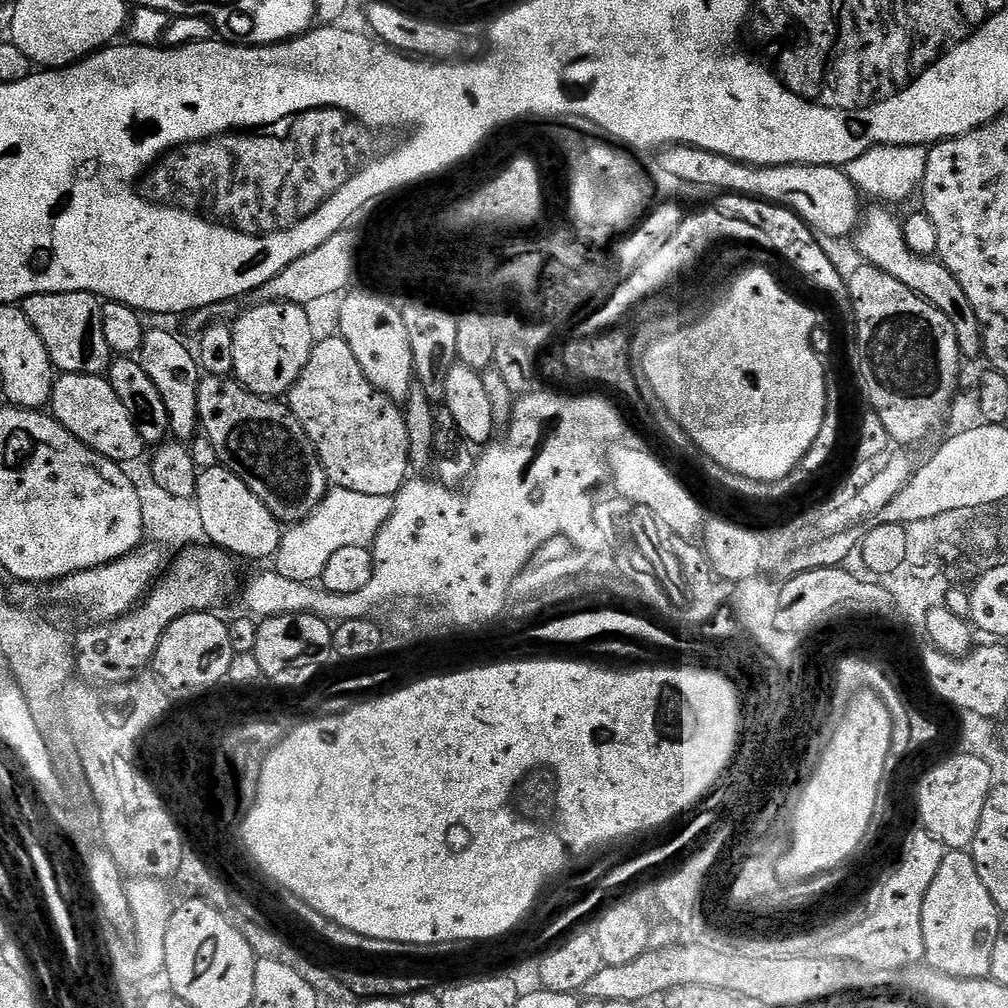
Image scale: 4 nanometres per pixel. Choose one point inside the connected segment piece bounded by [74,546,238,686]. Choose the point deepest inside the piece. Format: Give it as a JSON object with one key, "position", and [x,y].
{"position":[203,578]}

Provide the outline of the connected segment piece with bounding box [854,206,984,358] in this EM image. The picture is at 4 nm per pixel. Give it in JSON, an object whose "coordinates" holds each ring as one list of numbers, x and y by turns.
{"coordinates":[[876,206,863,213,858,227,854,233,856,240,856,252,861,257,863,263,873,264,878,270,890,274,890,278,898,278,910,290,914,290,923,300,929,300,942,314,950,318,954,326,954,334,958,338,961,357,980,356,984,350,982,342,982,330,978,322,978,314,974,314,974,306,970,306,970,301,966,298,966,293,962,291,962,286,954,279,954,274,946,270,946,266,940,263,939,259,919,256,906,246,904,237,904,225,892,212,887,212,887,207]]}

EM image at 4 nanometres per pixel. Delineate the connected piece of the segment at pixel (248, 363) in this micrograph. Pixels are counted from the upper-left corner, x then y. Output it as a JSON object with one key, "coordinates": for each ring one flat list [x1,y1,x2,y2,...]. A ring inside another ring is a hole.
{"coordinates":[[270,300,256,302,253,308,235,317,232,324,234,378,243,388,259,396,287,397,304,372,306,362,310,362,312,347,318,339,308,312,302,304]]}

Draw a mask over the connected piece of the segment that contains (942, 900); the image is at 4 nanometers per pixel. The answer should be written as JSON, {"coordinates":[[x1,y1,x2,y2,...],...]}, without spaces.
{"coordinates":[[948,850,942,858,942,866,938,866,938,874,934,874,934,882,930,882,930,890,926,890,926,902,922,902,922,942,924,943,924,960,927,967,934,971,941,972,942,975,952,975,956,979,982,979,991,977,992,955,994,954,994,942,998,942,998,930,1002,913,1000,907,990,898,990,890,986,890,986,885,982,883,982,878,978,878,978,866,974,866,974,858,968,850]]}

